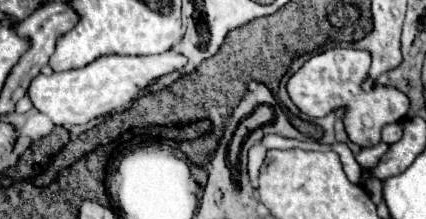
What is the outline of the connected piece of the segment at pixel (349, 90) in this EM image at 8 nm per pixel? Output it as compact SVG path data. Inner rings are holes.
M330 48L326 52L314 54L306 60L298 72L294 72L286 82L286 92L300 112L308 116L326 116L334 110L342 112L342 122L348 138L362 146L380 144L380 132L384 126L402 122L408 114L410 100L392 86L374 86L368 82L370 52L356 48Z

